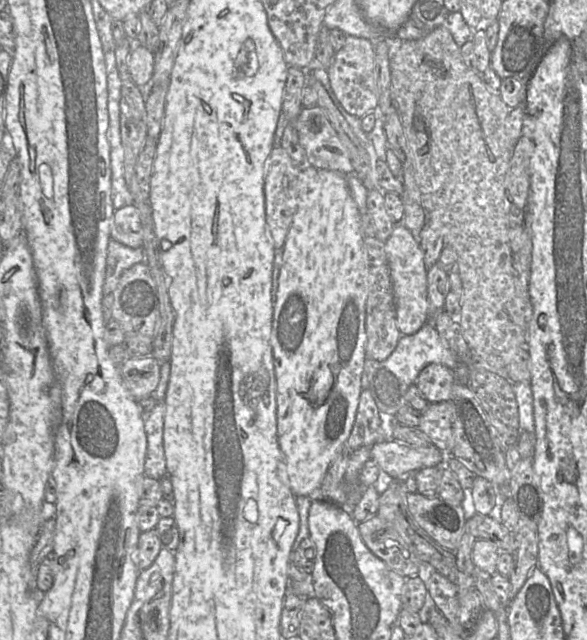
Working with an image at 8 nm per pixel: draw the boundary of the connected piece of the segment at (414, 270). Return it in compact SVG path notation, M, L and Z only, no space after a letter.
M397 223L385 242L385 251L396 304L396 324L401 335L416 333L428 319L427 268L418 238Z

